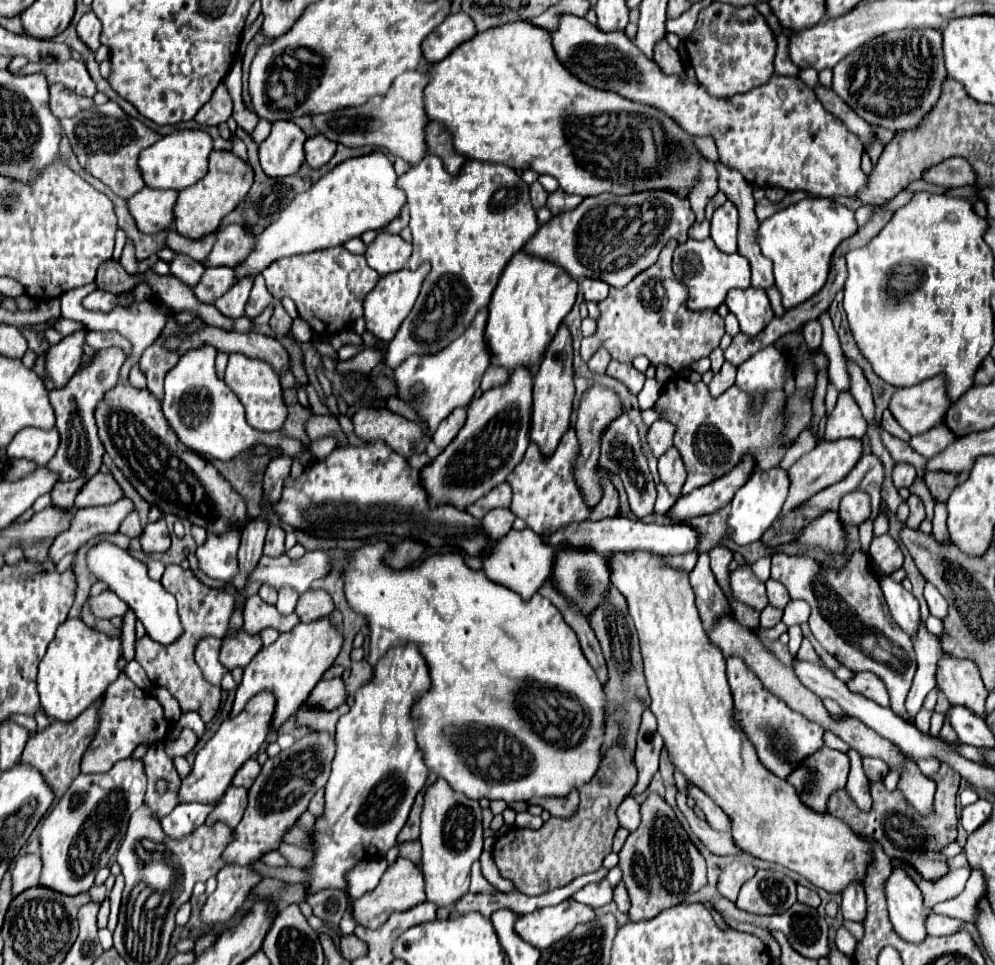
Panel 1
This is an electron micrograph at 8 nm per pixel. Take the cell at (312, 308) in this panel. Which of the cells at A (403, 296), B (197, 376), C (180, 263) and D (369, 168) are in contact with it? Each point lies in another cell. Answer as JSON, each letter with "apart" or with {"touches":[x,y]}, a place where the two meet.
{"A":{"touches":[367,294]},"B":"apart","C":"apart","D":{"touches":[301,253]}}

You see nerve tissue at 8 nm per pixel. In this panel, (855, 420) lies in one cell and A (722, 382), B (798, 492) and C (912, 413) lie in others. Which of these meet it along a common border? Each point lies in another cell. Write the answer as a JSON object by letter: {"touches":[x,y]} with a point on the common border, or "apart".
{"A":"apart","B":{"touches":[844,438]},"C":"apart"}

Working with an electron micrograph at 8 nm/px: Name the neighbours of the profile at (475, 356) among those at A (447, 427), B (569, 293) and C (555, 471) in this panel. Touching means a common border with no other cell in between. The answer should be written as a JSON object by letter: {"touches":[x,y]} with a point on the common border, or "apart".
{"A":{"touches":[445,418]},"B":{"touches":[484,335]},"C":"apart"}

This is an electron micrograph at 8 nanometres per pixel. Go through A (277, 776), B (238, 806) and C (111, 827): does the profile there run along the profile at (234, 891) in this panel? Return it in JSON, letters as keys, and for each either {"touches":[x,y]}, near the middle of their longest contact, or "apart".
{"A":{"touches":[238,864]},"B":"apart","C":"apart"}

